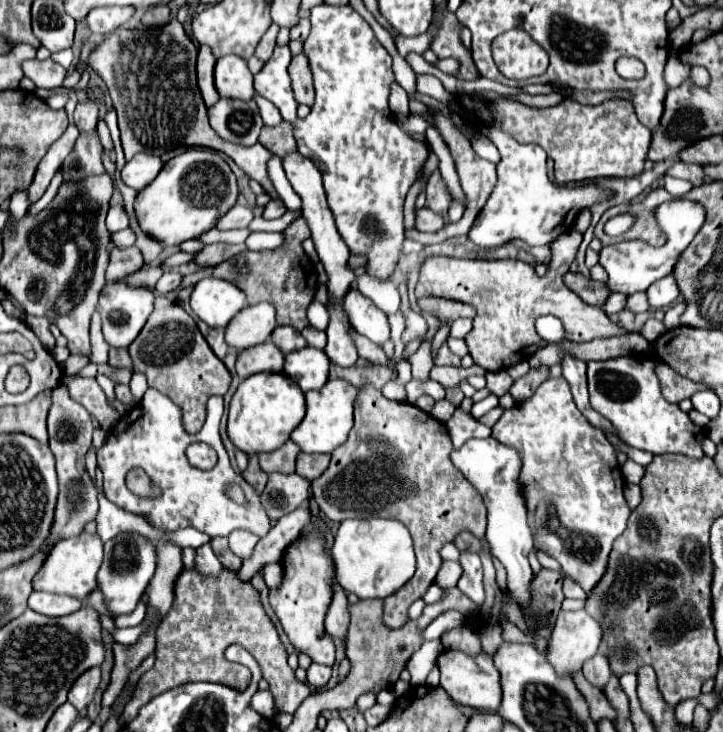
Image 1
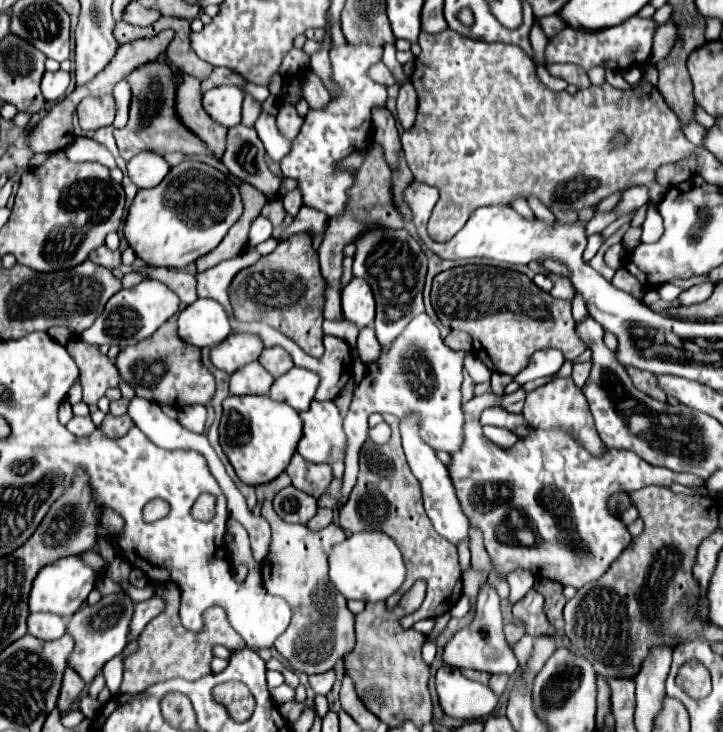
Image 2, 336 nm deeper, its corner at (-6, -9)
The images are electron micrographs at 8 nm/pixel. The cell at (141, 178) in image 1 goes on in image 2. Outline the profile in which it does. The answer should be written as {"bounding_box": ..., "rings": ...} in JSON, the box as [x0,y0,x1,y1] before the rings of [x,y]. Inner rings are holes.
{"bounding_box":[127,152,169,188],"rings":[[[141,152],[127,162],[127,174],[139,188],[157,186],[169,172],[169,164],[155,152]]]}

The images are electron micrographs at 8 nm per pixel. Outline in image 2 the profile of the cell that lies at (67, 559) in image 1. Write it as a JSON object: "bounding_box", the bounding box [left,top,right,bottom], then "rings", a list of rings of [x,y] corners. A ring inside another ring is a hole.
{"bounding_box":[29,556,95,616],"rings":[[[67,556],[61,558],[59,562],[41,568],[37,578],[33,580],[33,588],[29,594],[29,612],[51,612],[57,616],[73,616],[93,590],[93,574],[95,574],[93,568],[85,566],[77,556]]]}

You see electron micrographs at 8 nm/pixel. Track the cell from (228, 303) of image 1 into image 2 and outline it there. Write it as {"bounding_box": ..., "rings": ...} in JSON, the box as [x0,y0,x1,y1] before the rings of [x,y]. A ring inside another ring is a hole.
{"bounding_box":[177,298,229,348],"rings":[[[199,298],[177,318],[179,338],[197,348],[213,348],[223,342],[229,332],[229,318],[223,306],[211,298]]]}

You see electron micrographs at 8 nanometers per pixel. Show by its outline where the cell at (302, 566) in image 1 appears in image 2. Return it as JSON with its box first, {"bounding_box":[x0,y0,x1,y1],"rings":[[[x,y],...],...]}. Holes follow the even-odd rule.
{"bounding_box":[261,500,355,674],"rings":[[[269,500],[263,502],[261,516],[271,524],[273,530],[269,554],[261,564],[263,586],[273,596],[283,596],[293,610],[291,624],[277,638],[275,648],[293,666],[293,670],[305,674],[327,672],[355,646],[355,616],[347,608],[345,598],[337,592],[327,574],[329,550],[345,540],[345,532],[335,524],[319,532],[311,532],[303,524],[287,524],[275,514]]]}

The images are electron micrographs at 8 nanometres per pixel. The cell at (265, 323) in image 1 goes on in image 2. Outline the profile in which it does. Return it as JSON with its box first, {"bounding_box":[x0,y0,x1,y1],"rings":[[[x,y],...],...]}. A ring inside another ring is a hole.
{"bounding_box":[211,334,263,374],"rings":[[[231,334],[219,348],[211,348],[211,362],[215,368],[233,374],[235,370],[255,362],[263,352],[263,342],[255,334]]]}

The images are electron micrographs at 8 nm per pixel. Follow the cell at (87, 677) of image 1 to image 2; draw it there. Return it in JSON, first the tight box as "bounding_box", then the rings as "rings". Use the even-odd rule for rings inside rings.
{"bounding_box":[57,668,85,712],"rings":[[[67,668],[63,672],[63,688],[59,692],[59,704],[57,704],[57,710],[59,712],[67,712],[71,708],[71,704],[75,702],[75,698],[85,690],[85,682],[83,678],[73,672],[71,668]]]}

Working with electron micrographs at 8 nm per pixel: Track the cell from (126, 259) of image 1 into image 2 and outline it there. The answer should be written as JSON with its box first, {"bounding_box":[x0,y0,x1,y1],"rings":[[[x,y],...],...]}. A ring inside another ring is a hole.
{"bounding_box":[89,246,121,270],"rings":[[[99,246],[97,250],[91,252],[89,260],[95,262],[95,264],[99,264],[99,266],[105,266],[105,268],[113,270],[115,266],[121,264],[121,252],[119,250],[109,250],[107,246]]]}

